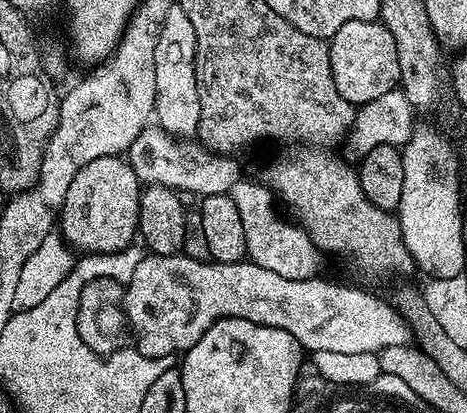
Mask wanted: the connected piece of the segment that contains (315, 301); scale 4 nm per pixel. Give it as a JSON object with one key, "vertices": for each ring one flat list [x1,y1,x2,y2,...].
{"vertices":[[249,259,234,263,215,263,200,260,202,277,204,279,204,291,210,293,210,299,200,297,198,307,202,307,204,301,210,301,210,311,204,313,206,323,204,325,188,325,188,327,176,327,174,341,170,339,170,347,180,349,184,353,189,351,200,337,204,337,206,330,217,319,242,319,252,321,254,324,268,325,270,328,280,328,284,332,291,333,303,347,303,350,314,354,318,351,334,351,334,353,368,353,373,355,383,351,386,347,405,347,411,342,412,330,409,324,402,318,401,312,396,306,377,299,370,291,361,291,358,287,348,287,340,283,332,283,314,276,310,279,294,279,281,277,272,270,264,269]]}

